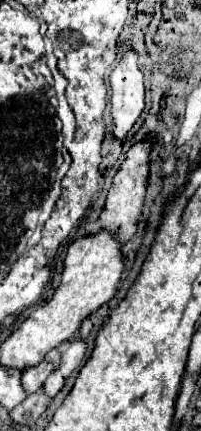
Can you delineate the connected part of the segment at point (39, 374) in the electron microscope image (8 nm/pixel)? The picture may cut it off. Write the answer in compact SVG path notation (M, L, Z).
M53 349L39 365L27 367L27 369L23 371L23 377L21 377L23 389L25 389L27 393L39 391L39 389L43 387L45 379L49 377L49 373L55 371L55 367L59 365L59 361L61 361L61 351L59 351L59 349Z

